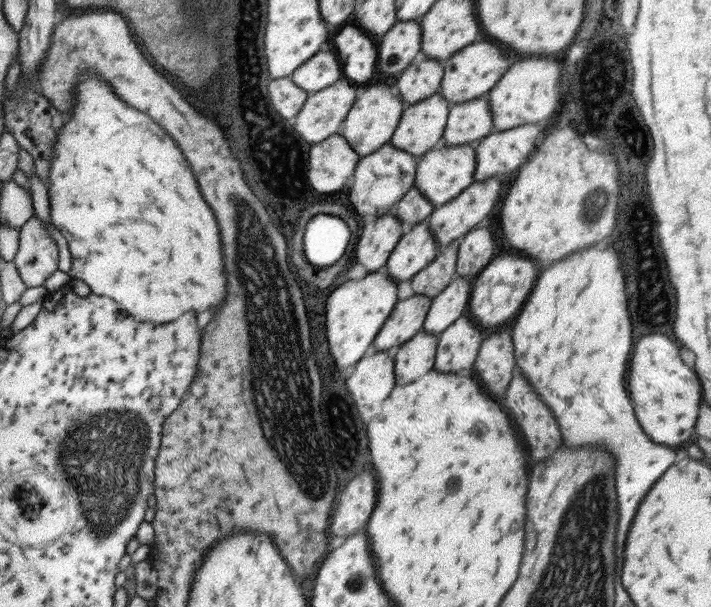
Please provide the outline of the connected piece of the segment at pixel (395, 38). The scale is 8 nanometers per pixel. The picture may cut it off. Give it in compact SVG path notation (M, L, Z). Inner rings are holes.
M415 19L396 20L376 40L378 52L375 64L380 68L379 74L389 78L399 76L420 51L420 36L421 29Z

